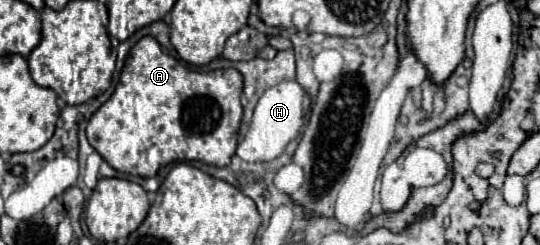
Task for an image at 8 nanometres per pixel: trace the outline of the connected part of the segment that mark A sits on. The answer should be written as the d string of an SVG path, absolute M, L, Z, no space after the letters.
M144 36L130 50L114 94L92 114L86 136L112 168L130 176L156 176L160 166L184 160L228 166L238 144L240 94L238 70L190 70L166 54L152 36Z

